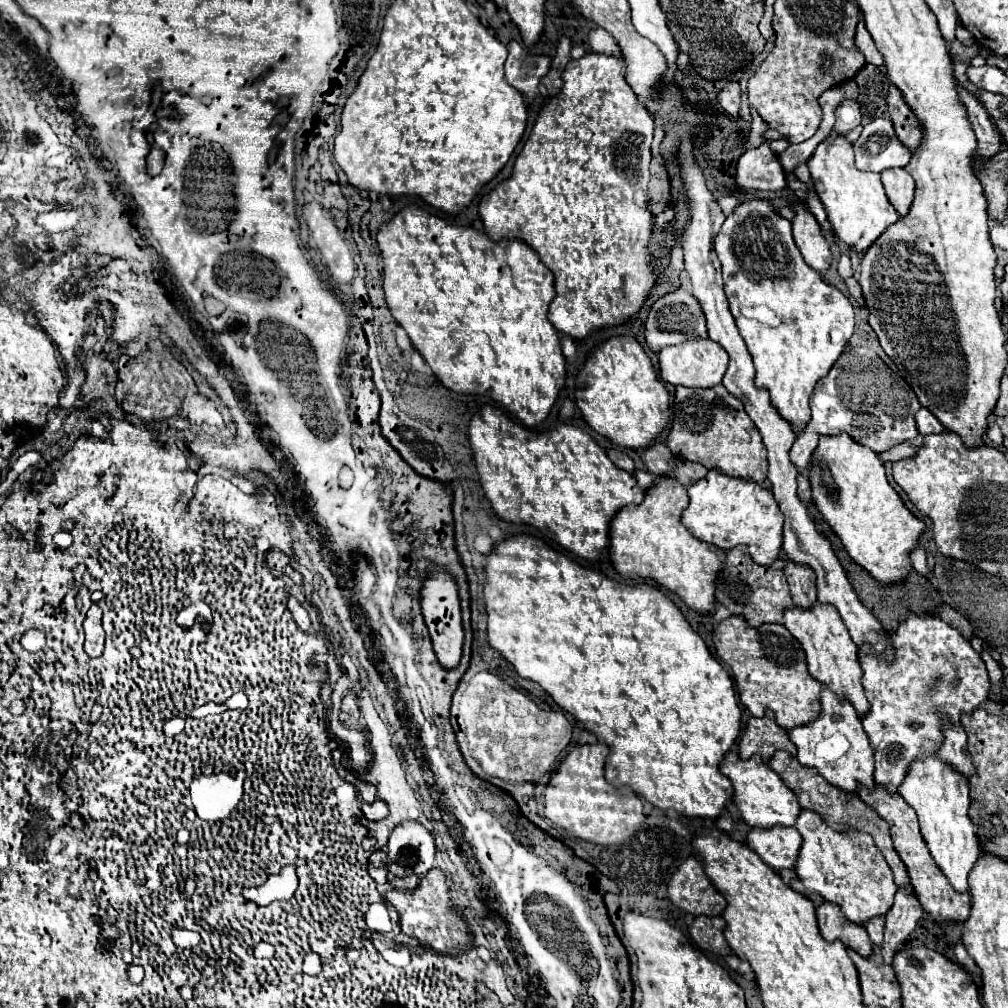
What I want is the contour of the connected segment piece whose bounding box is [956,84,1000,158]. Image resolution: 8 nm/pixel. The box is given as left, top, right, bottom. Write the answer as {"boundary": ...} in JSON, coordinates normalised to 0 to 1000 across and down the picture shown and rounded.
{"boundary":[[[950,83],[948,89],[950,89],[952,101],[958,107],[960,119],[964,121],[968,137],[972,141],[970,149],[968,149],[968,155],[970,157],[982,157],[982,155],[986,155],[992,149],[992,137],[990,137],[990,131],[986,127],[986,121],[982,119],[982,115],[978,111],[978,105],[974,105],[974,101],[966,95],[966,91],[956,89],[954,83]]]}

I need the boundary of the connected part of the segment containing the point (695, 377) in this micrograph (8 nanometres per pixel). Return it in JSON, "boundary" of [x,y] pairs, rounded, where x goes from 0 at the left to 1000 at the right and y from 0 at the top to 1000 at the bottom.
{"boundary":[[[704,335],[685,337],[673,343],[661,343],[659,347],[653,349],[653,357],[655,357],[655,373],[659,379],[665,379],[669,383],[677,381],[685,385],[706,385],[708,381],[714,381],[722,365],[720,347]]]}

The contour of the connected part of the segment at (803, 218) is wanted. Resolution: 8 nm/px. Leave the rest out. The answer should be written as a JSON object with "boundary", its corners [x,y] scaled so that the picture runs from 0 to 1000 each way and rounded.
{"boundary":[[[786,202],[786,206],[790,208],[790,214],[786,218],[786,230],[800,262],[813,272],[821,270],[825,260],[825,250],[823,242],[819,240],[813,228],[813,222],[796,202]]]}

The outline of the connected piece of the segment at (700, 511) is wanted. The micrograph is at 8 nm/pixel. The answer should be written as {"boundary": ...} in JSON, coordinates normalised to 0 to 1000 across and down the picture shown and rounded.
{"boundary":[[[706,464],[698,474],[683,484],[685,500],[677,508],[679,522],[688,528],[690,534],[700,536],[716,546],[724,546],[732,540],[740,540],[750,560],[762,562],[776,546],[776,520],[778,512],[772,506],[772,498],[766,488],[748,480],[746,476],[726,474]]]}

